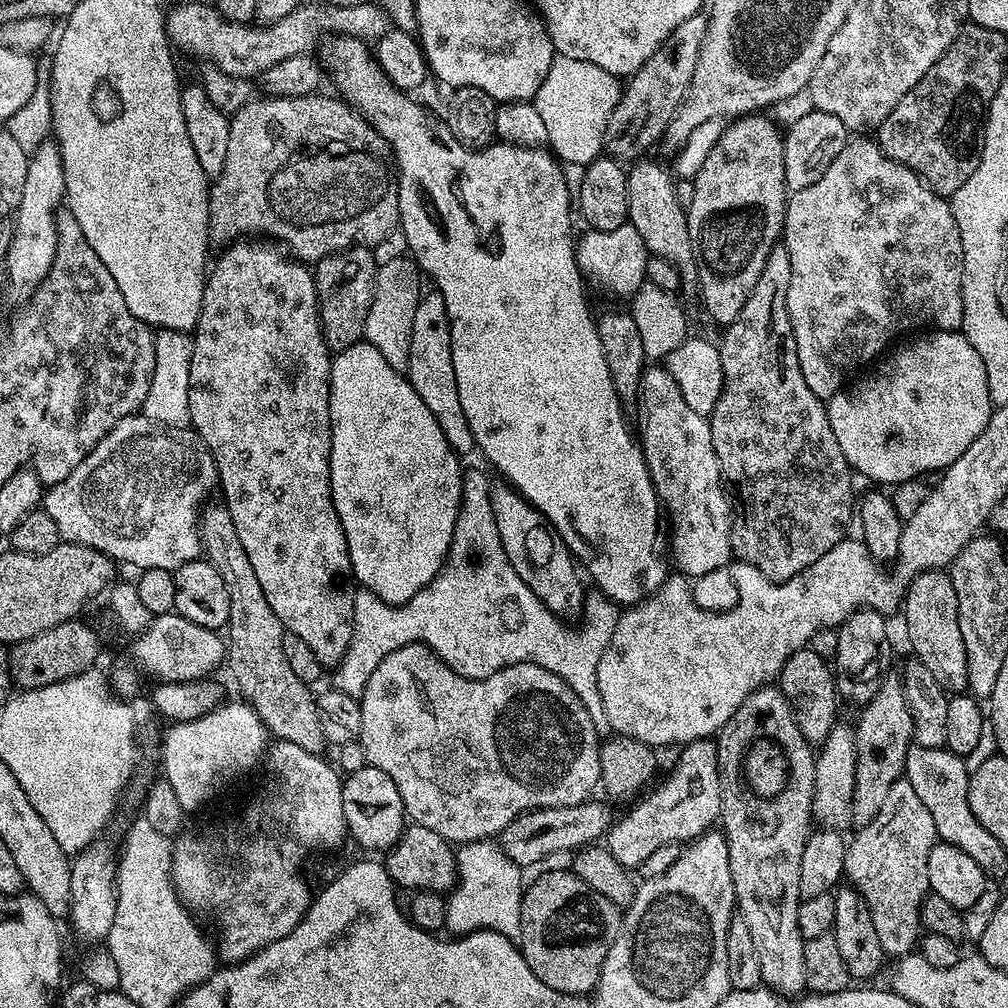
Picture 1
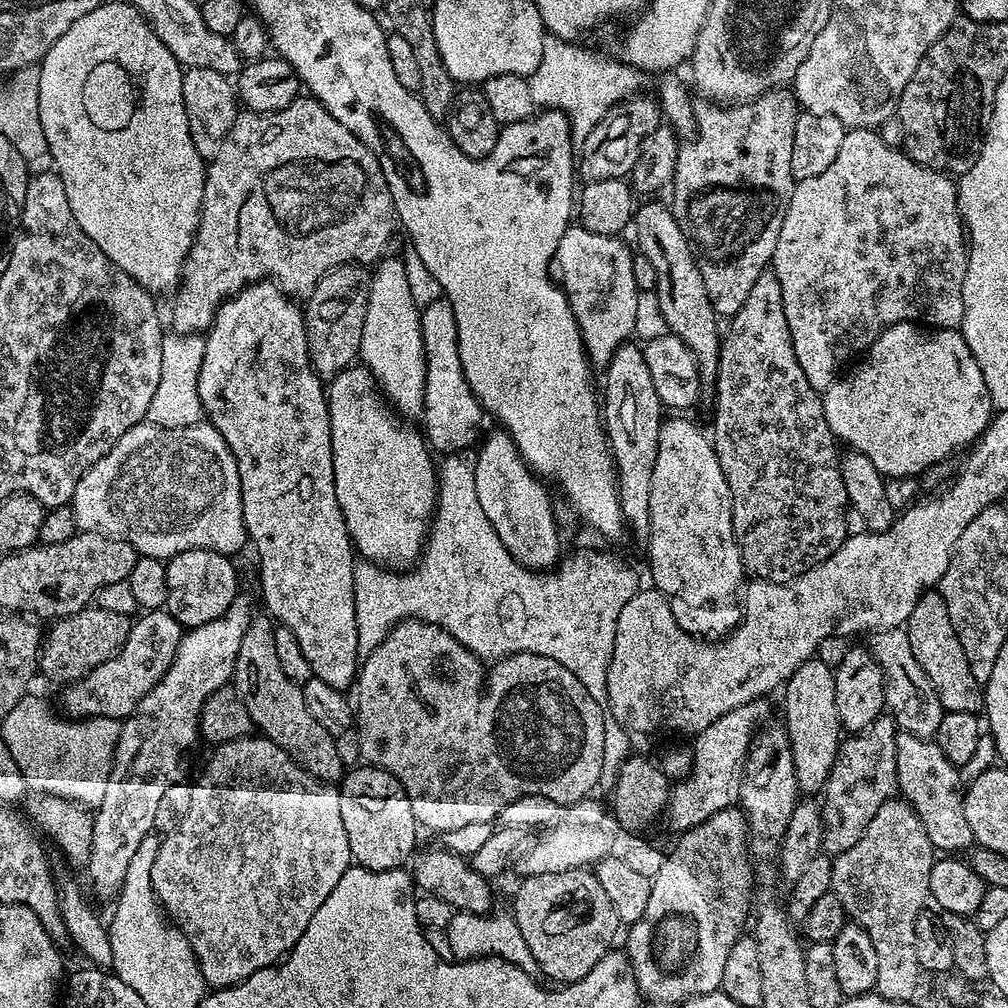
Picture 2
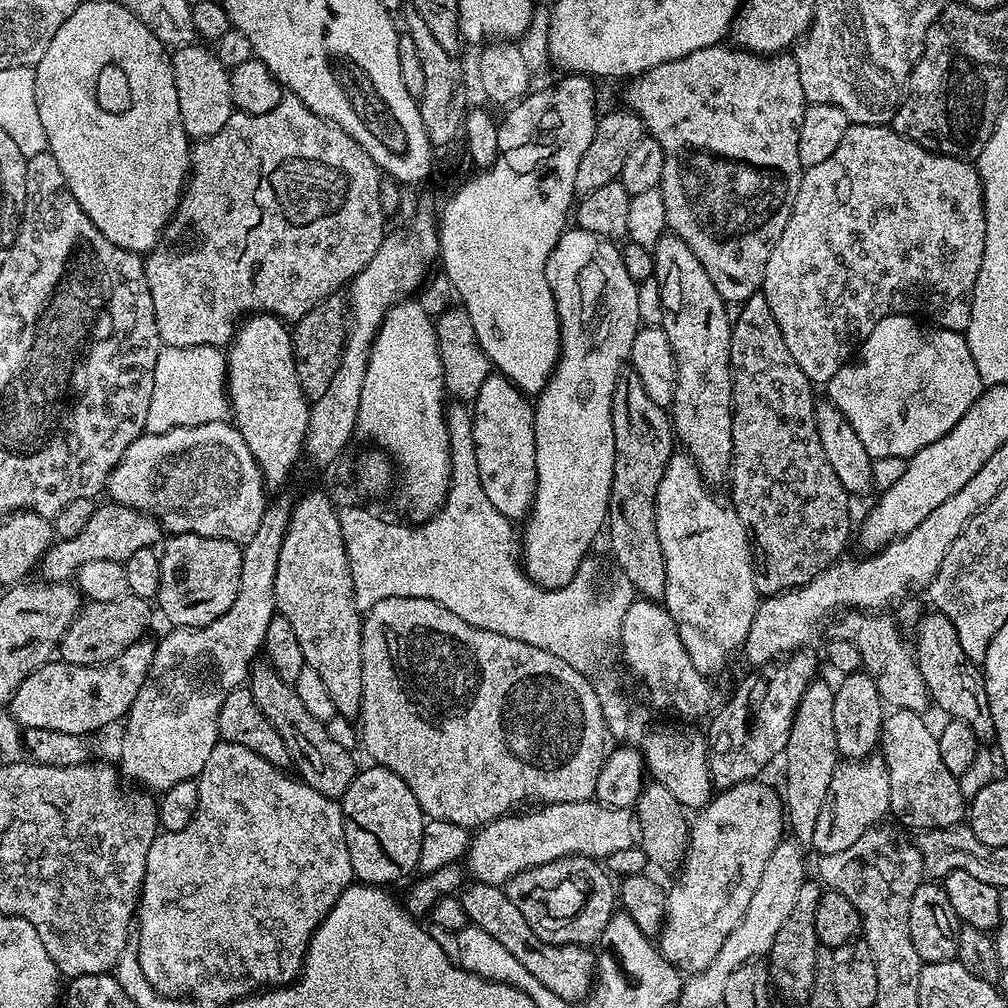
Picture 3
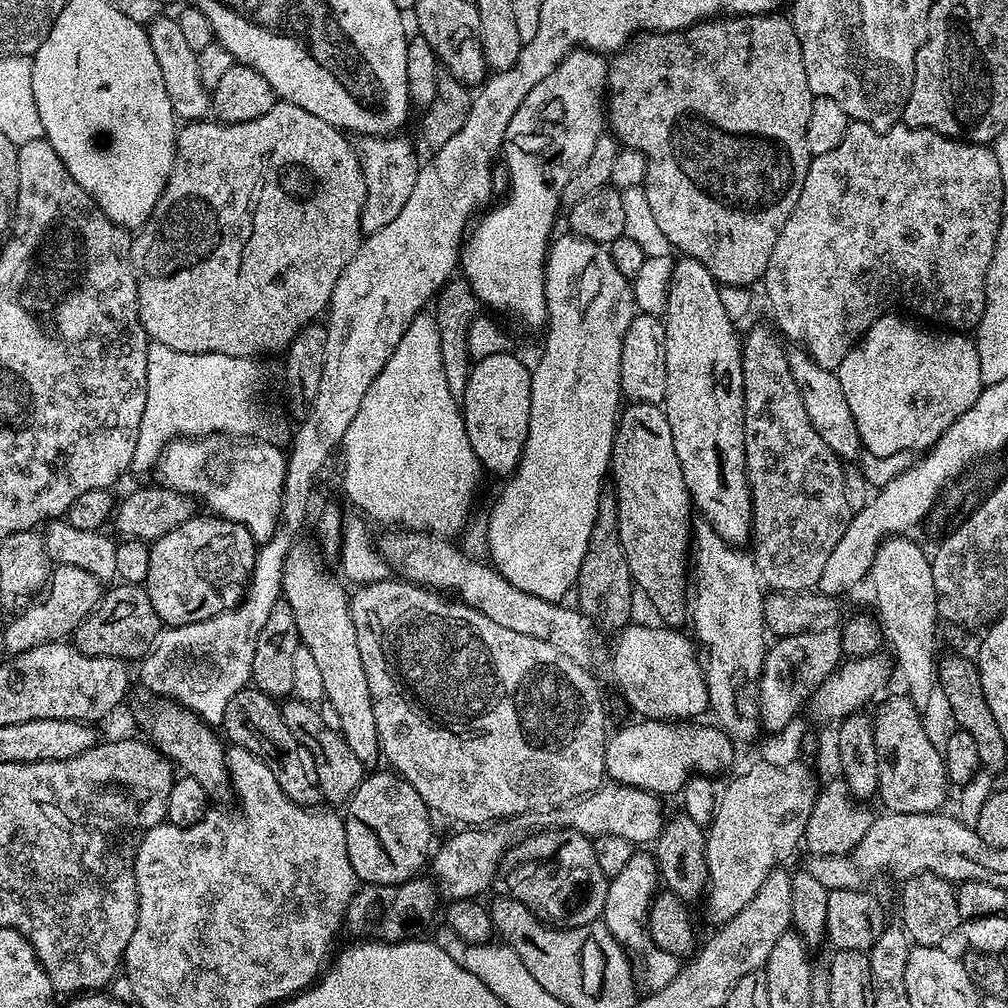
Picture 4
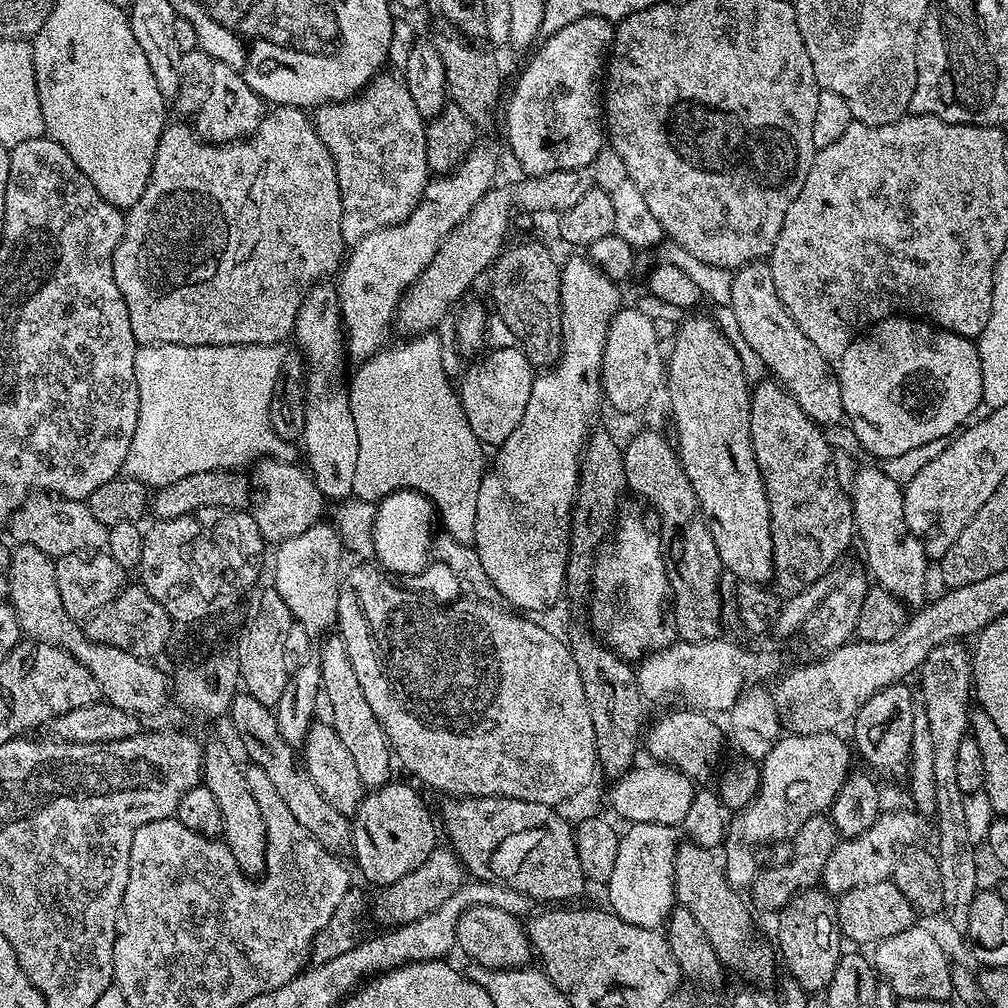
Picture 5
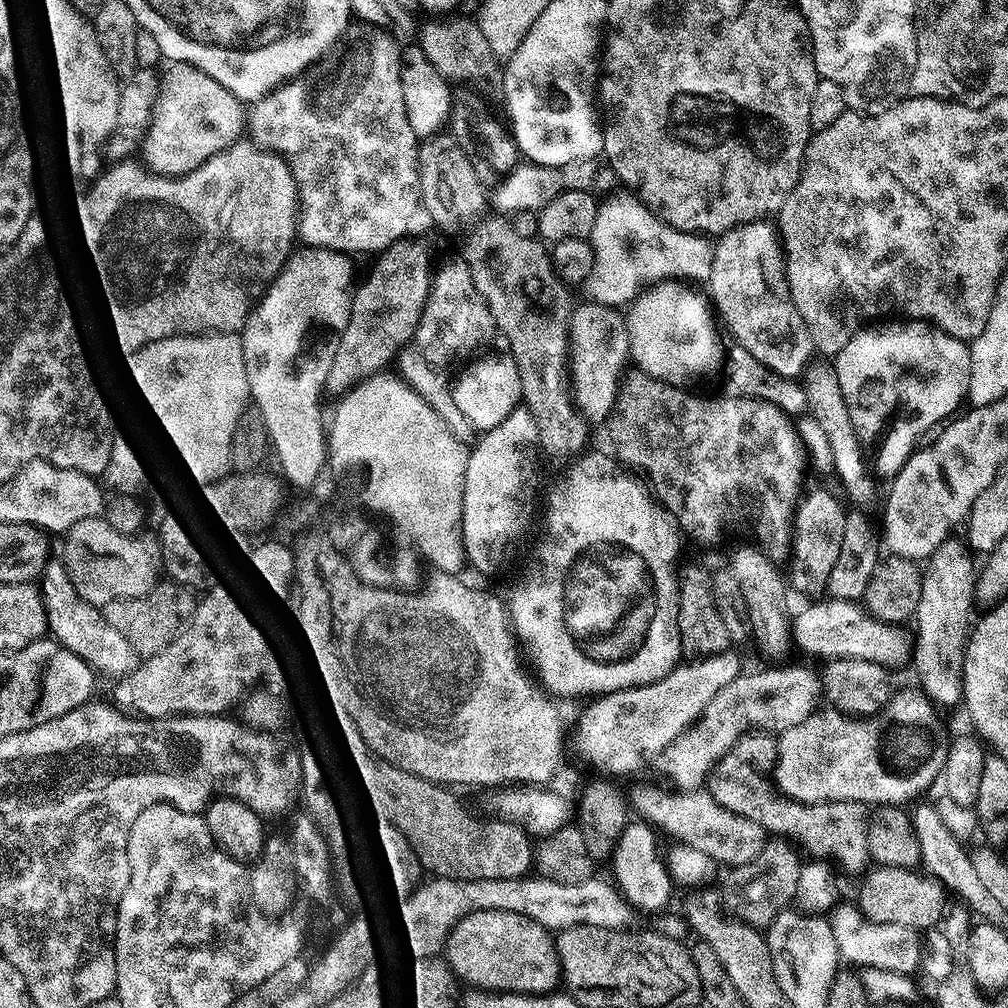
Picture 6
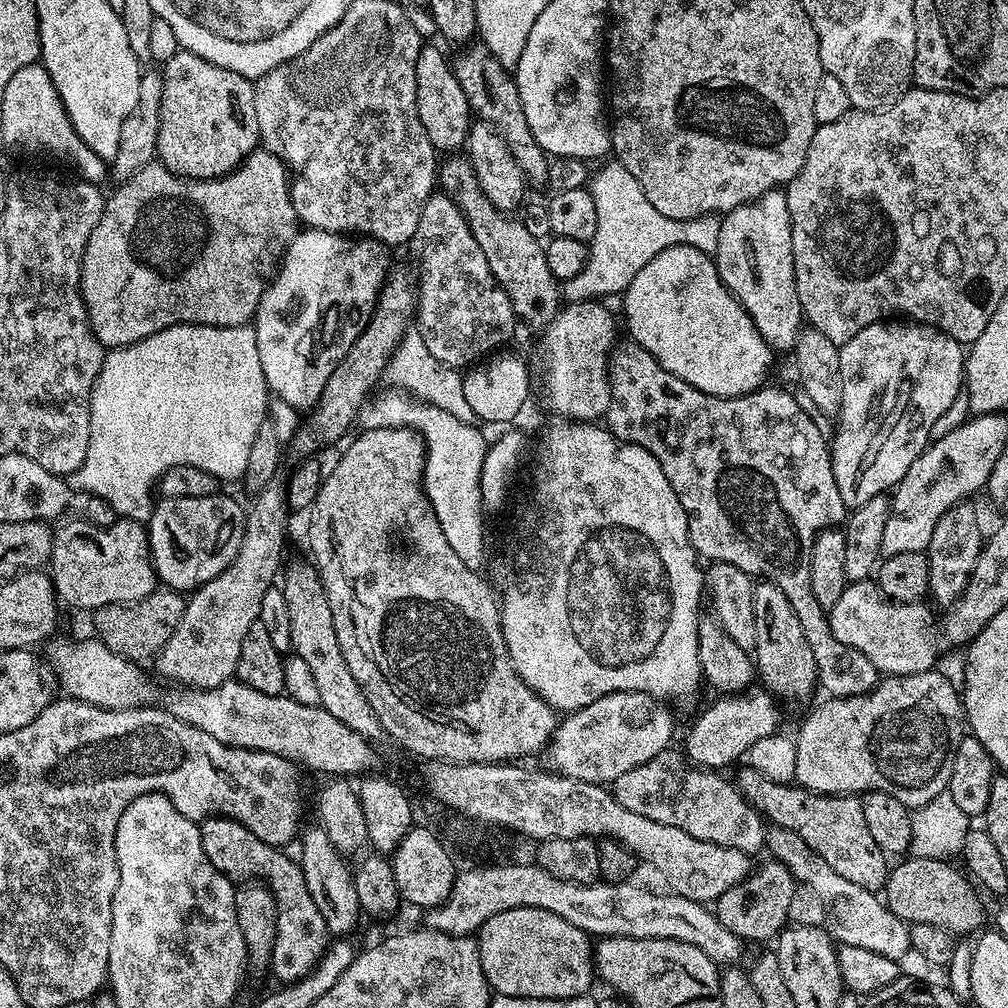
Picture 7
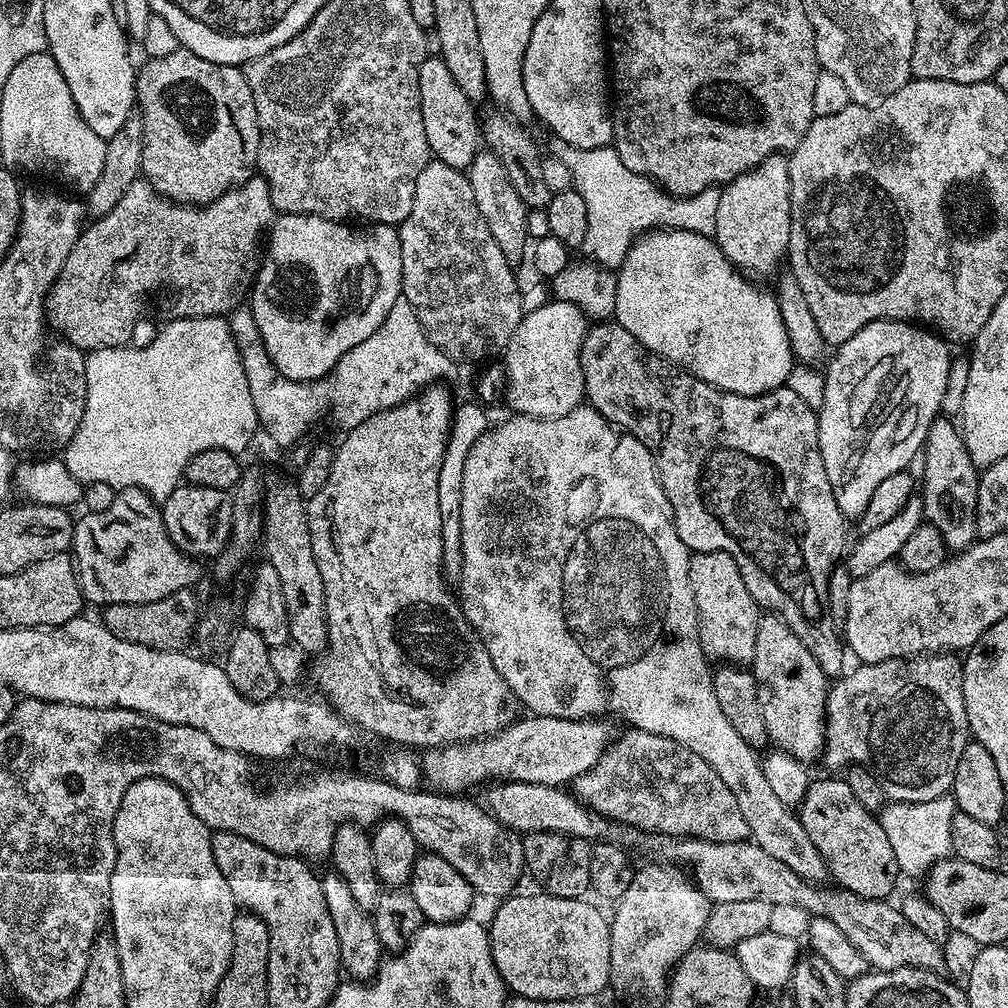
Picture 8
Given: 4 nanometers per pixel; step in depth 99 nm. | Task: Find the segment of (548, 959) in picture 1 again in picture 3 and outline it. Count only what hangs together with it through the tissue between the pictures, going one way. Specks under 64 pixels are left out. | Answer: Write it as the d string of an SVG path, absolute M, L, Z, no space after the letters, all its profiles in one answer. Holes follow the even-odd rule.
M563 856L549 864L543 864L537 868L531 868L509 880L506 891L510 902L522 910L522 918L542 938L542 942L551 944L582 944L585 946L595 945L595 940L605 935L608 931L608 923L612 913L618 908L618 888L614 883L613 877L606 871L605 865L599 859L590 856ZM540 900L548 900L548 908L540 908ZM580 900L588 900L588 916L584 920L568 920L572 912L564 912L564 904L580 904Z

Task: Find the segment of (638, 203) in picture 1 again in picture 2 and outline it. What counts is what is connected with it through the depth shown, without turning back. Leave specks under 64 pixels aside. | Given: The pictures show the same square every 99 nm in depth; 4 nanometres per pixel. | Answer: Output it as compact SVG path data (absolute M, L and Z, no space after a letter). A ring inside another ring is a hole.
M644 202L634 212L634 229L636 228L636 240L640 243L639 251L650 258L654 271L658 273L655 294L662 306L662 316L668 323L668 332L686 342L698 362L701 389L708 390L715 385L718 374L722 328L721 325L720 328L716 325L716 311L712 309L712 303L706 294L706 282L702 282L702 274L696 265L690 242L686 234L682 234L682 226L678 226L667 203L652 203L656 202Z

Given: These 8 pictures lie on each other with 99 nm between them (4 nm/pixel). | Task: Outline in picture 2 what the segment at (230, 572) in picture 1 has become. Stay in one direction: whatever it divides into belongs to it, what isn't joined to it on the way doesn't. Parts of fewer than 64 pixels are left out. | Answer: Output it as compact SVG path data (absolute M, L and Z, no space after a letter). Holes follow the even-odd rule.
M267 614L253 615L250 626L246 626L246 634L242 636L242 646L238 646L238 658L232 671L231 683L237 694L246 702L246 710L250 710L250 718L253 725L258 729L259 735L265 736L267 740L273 740L298 766L305 768L315 780L323 780L326 784L335 785L344 779L346 767L344 760L340 757L340 748L337 737L332 736L326 726L321 726L314 719L314 714L306 710L306 698L301 685L295 684L286 674L282 674L282 666L278 663L278 653L274 647L274 634L277 625L271 616Z

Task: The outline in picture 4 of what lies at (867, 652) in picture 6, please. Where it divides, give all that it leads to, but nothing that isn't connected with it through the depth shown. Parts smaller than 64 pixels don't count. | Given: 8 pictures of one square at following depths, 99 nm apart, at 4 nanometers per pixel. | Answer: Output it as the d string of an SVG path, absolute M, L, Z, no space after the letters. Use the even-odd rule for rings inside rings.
M636 623L626 624L617 633L612 658L612 672L625 700L643 719L683 722L697 719L710 705L707 680L695 643L679 629Z

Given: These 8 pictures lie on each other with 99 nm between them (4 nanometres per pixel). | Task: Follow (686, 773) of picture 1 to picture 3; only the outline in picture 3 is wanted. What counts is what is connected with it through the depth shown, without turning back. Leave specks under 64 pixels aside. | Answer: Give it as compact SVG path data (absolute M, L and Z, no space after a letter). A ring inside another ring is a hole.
M797 650L788 653L786 658L775 662L761 664L740 684L740 689L720 708L720 713L712 720L712 725L706 728L708 737L708 769L712 775L713 785L723 790L741 784L744 780L757 779L760 771L779 757L790 738L790 726L794 714L798 710L798 702L806 690L806 686L817 679L816 656L809 650Z

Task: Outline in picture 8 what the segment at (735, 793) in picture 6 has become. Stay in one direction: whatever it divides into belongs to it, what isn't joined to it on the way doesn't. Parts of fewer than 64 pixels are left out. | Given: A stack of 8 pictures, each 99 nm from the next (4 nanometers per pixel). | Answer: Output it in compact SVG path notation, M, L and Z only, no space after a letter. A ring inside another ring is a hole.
M844 778L813 779L804 801L798 805L798 815L806 834L810 834L810 842L818 846L818 854L822 854L831 879L843 891L863 896L865 900L888 898L896 884L896 876L901 875L893 847L879 819L854 798Z

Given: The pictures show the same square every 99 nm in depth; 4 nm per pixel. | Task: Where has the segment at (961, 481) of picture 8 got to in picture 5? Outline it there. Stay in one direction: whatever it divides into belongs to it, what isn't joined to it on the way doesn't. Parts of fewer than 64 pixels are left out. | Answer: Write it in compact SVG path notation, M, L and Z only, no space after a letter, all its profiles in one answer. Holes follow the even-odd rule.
M951 642L940 644L931 650L929 656L918 671L920 678L920 692L922 702L926 706L926 719L930 722L930 738L934 738L934 794L936 795L936 814L934 823L940 831L940 852L938 859L942 874L942 902L943 911L948 911L948 920L960 931L967 933L968 919L970 918L970 906L974 902L978 891L976 885L976 848L972 845L973 833L968 830L963 802L966 793L962 786L958 786L958 746L966 742L970 729L968 726L968 713L970 703L974 696L974 685L972 683L972 657L969 649L963 648L963 643Z

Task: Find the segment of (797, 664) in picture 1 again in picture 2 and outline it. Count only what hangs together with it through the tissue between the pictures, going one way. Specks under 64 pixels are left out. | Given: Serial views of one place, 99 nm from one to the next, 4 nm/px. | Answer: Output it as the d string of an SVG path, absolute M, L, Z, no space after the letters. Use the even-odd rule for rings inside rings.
M813 658L798 666L798 670L794 670L794 674L782 688L782 727L788 733L790 750L794 758L794 774L798 778L801 793L804 794L816 794L823 789L840 749L842 725L838 718L838 702L834 702L835 681L835 671L826 666L823 659Z

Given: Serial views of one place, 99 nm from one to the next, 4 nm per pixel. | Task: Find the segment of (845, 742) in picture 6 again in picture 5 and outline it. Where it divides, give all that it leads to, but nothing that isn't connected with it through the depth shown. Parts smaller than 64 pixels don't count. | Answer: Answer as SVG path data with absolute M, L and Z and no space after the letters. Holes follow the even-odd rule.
M835 731L806 734L784 734L777 740L770 754L759 765L760 789L755 798L731 817L727 829L728 849L722 852L724 876L732 887L744 890L751 885L758 871L756 856L740 840L791 841L806 822L806 818L827 813L850 775L848 763L854 752L844 745Z

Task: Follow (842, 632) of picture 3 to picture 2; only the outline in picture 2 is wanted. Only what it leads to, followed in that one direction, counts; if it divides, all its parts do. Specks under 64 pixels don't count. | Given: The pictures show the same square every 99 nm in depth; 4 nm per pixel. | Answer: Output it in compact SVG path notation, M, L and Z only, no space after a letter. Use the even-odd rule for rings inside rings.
M904 628L882 630L871 633L867 640L866 647L884 675L884 703L897 729L923 740L933 739L945 711L942 702L938 702L938 694L934 694L934 686L930 686L930 678L926 678L926 670L918 666L918 658L914 658L914 650L910 650L907 631Z

